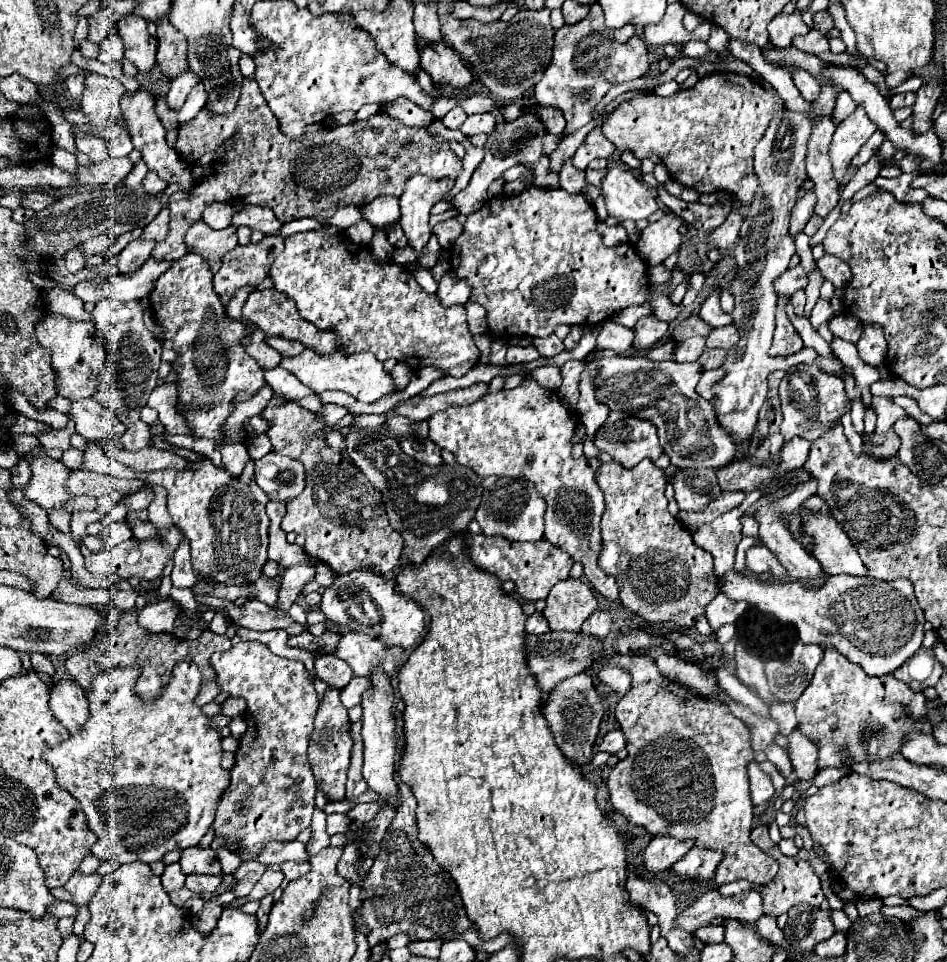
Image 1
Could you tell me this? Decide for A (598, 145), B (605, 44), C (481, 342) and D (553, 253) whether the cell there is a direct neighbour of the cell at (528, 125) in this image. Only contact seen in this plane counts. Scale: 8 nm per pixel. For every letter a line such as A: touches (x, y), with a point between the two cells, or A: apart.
A: apart
B: touches (542, 143)
C: apart
D: touches (479, 208)

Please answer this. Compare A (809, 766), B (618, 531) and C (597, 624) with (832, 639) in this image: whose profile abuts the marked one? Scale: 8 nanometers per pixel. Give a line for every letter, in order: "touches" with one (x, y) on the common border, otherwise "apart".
A: apart
B: touches (716, 585)
C: apart

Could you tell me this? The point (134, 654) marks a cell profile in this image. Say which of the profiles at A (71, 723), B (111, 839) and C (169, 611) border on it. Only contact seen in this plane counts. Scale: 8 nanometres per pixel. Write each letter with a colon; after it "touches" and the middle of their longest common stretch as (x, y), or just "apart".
A: touches (77, 683)
B: touches (164, 683)
C: touches (147, 630)

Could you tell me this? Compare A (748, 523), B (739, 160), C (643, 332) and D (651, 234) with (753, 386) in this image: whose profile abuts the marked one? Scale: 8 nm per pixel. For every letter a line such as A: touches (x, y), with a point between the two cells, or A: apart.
A: apart
B: touches (749, 204)
C: apart
D: apart

